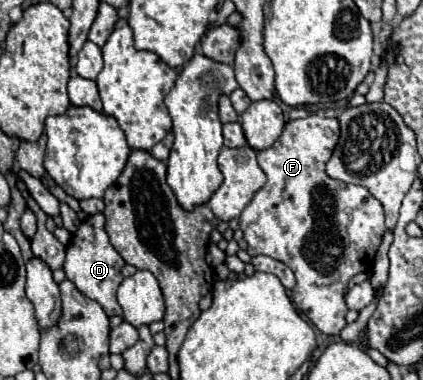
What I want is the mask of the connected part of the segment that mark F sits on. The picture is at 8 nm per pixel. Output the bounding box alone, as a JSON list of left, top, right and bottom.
[239,112,385,336]

